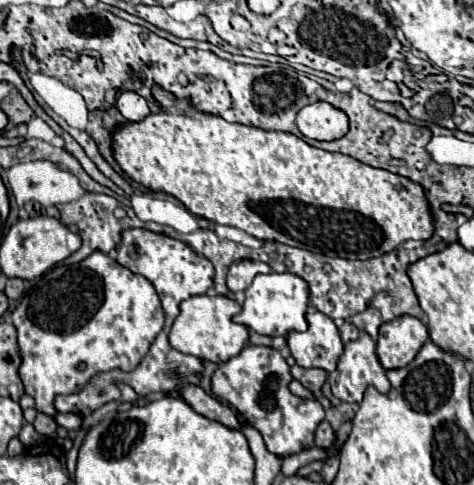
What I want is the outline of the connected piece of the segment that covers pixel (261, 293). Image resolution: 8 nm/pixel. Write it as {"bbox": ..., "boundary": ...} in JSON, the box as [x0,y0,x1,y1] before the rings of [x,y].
{"bbox":[234,272,308,336],"boundary":[[[272,272],[254,278],[252,286],[246,290],[242,312],[234,320],[264,336],[286,336],[292,330],[304,332],[308,328],[306,308],[308,308],[308,284],[294,274]]]}

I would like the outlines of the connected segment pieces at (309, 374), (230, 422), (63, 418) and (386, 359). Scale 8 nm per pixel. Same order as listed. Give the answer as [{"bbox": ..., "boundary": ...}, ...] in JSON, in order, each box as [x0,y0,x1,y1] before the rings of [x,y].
[{"bbox":[292,366,328,392],"boundary":[[[292,366],[292,376],[308,390],[318,392],[322,388],[322,384],[326,382],[328,374],[320,368],[300,368],[300,366]]]},{"bbox":[182,386,240,430],"boundary":[[[184,386],[182,390],[184,400],[202,416],[216,420],[220,424],[224,424],[226,428],[232,430],[240,430],[240,420],[236,418],[236,414],[230,410],[230,406],[218,402],[216,398],[212,398],[210,394],[206,394],[200,386]]]},{"bbox":[54,414,82,430],"boundary":[[[56,414],[54,420],[58,426],[62,426],[66,430],[80,430],[82,428],[82,418],[76,414]]]},{"bbox":[376,316,428,370],"boundary":[[[400,316],[380,326],[376,354],[386,370],[404,368],[426,344],[428,330],[414,316]]]}]

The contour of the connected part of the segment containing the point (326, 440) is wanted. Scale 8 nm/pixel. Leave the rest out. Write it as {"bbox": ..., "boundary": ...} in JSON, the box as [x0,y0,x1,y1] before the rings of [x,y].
{"bbox":[316,420,334,448],"boundary":[[[324,420],[320,422],[320,426],[316,428],[316,446],[318,448],[330,448],[334,442],[334,432],[330,428],[330,424]]]}

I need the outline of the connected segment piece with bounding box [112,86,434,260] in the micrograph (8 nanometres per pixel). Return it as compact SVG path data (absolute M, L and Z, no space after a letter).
M154 86L152 88L154 98L160 102L160 106L164 110L170 110L170 114L156 114L156 116L146 116L142 122L128 122L126 126L122 126L120 130L114 132L114 158L120 164L120 168L138 184L158 190L158 192L166 192L174 198L178 198L192 214L202 216L210 222L222 224L222 226L234 226L238 230L244 230L248 234L252 234L258 240L272 240L272 242L280 242L286 246L296 246L296 248L304 248L310 252L318 252L318 254L326 254L332 258L346 258L346 260L370 260L384 256L388 252L394 252L398 246L402 246L406 240L428 240L434 234L434 220L432 220L432 208L426 200L424 188L416 182L412 182L406 176L394 174L390 170L382 170L382 168L374 168L368 166L352 156L340 154L340 152L326 152L320 148L314 148L310 144L306 144L302 138L288 134L288 132L268 132L262 128L254 128L254 126L244 126L244 124L230 124L220 116L210 116L210 114L202 114L198 110L194 110L192 106L188 106L186 100L176 100L170 92Z

